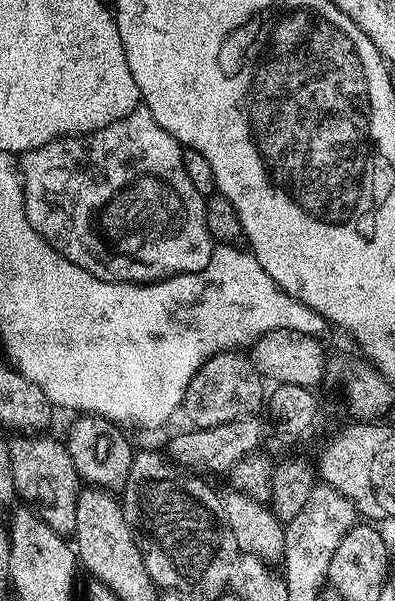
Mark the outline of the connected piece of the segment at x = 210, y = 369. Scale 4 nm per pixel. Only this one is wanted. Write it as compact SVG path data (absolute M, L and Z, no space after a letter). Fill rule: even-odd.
M225 350L222 354L216 354L207 359L199 368L199 372L193 374L188 388L186 388L183 414L190 418L194 427L218 426L234 422L240 418L251 418L258 413L257 409L262 409L263 403L267 398L267 386L263 381L261 373L253 366L252 357L236 350Z

